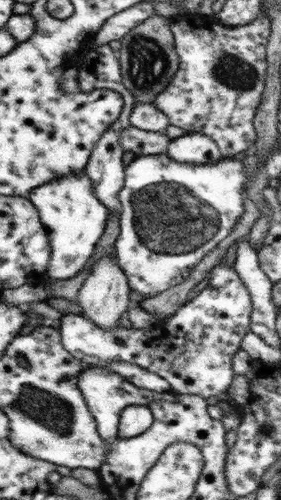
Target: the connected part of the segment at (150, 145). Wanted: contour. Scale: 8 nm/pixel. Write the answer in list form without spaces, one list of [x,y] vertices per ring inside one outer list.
[[[128,126],[117,135],[117,140],[122,152],[132,152],[134,156],[137,156],[165,153],[170,139],[162,132],[138,130]]]

